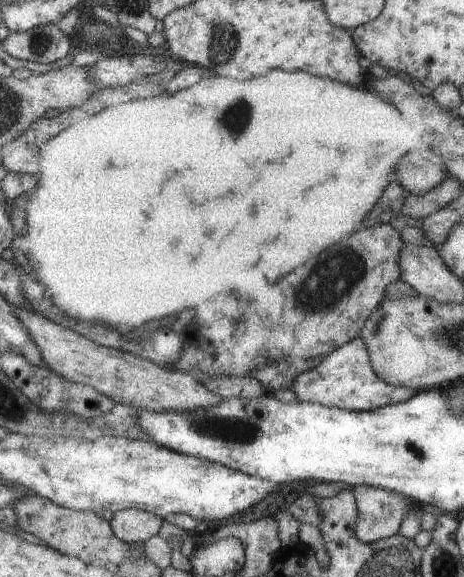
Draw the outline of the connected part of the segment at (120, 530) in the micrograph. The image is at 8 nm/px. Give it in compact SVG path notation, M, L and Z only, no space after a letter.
M126 508L114 513L115 534L126 543L144 543L151 540L153 534L157 535L161 524L159 515L150 512L141 512L136 508Z

